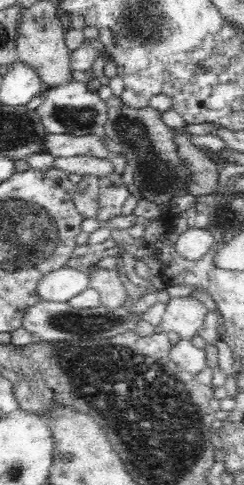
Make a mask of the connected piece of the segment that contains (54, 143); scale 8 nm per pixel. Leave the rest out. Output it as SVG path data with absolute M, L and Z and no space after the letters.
M51 133L44 138L44 145L42 153L51 154L54 158L92 156L109 159L111 156L103 137L96 134L75 137Z

